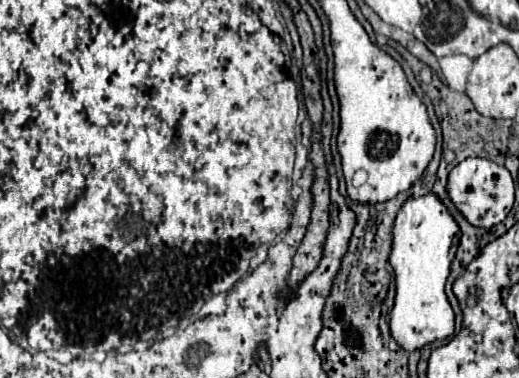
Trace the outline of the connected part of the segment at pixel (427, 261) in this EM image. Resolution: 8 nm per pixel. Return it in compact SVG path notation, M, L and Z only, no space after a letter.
M434 193L408 199L394 221L390 265L396 279L396 299L390 313L390 331L404 351L416 351L426 343L454 335L454 311L444 285L458 249L454 247L458 231L456 221Z

